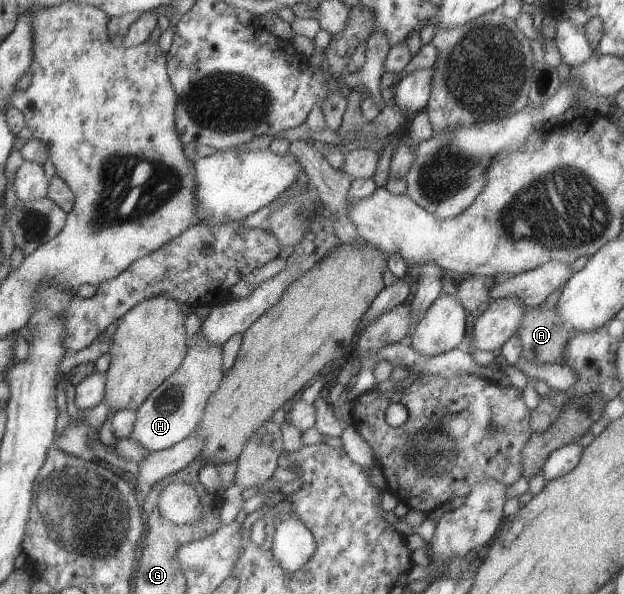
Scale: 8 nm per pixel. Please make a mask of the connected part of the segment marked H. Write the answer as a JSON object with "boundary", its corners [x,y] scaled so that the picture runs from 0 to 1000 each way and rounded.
{"boundary":[[[314,561],[301,567],[298,584],[292,611],[269,638],[237,663],[216,692],[213,721],[205,737],[237,763],[274,754],[308,732],[324,705],[332,672],[353,648],[357,633],[354,582],[333,577],[321,561]]]}

